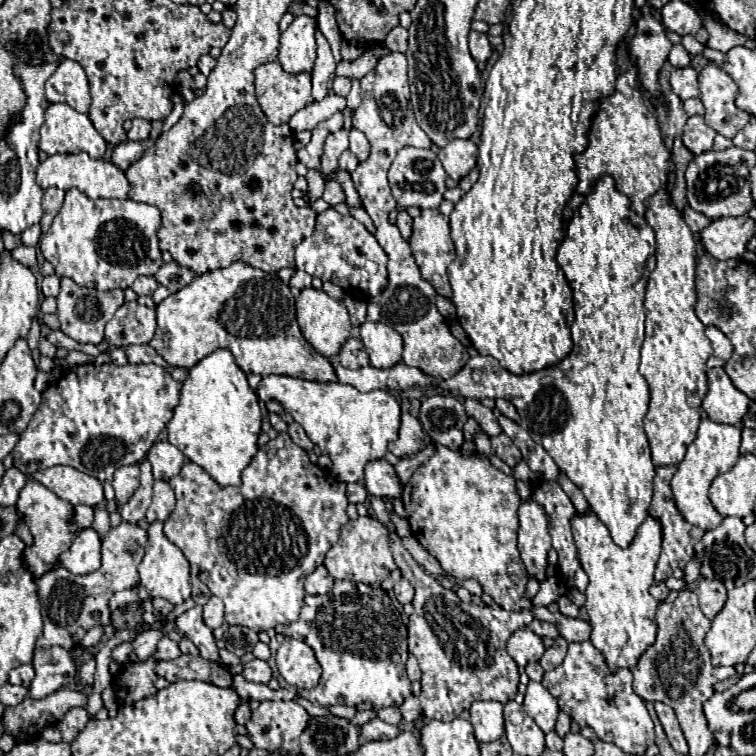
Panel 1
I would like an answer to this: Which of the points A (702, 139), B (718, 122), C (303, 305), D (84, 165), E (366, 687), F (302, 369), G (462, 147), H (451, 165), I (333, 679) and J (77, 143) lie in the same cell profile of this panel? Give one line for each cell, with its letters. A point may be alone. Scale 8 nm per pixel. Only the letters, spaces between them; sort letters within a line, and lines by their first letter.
A
B
C
D
E I
F
G H
J

